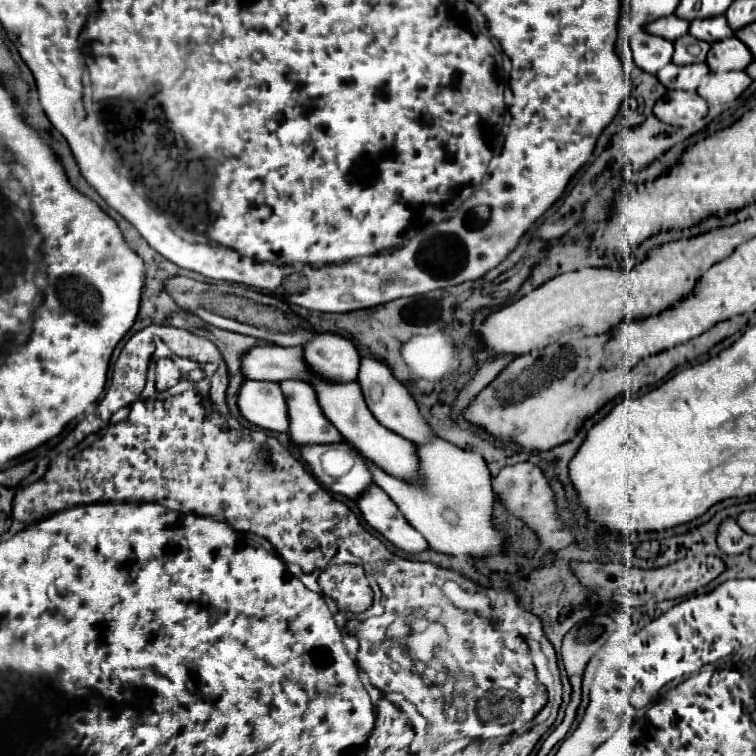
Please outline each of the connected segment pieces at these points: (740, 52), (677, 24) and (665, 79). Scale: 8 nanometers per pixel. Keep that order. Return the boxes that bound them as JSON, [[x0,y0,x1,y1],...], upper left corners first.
[[705,37,751,71],[643,15,689,41],[657,63,709,91]]

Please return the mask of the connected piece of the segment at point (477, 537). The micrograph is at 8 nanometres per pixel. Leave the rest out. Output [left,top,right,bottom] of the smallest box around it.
[365,437,503,557]

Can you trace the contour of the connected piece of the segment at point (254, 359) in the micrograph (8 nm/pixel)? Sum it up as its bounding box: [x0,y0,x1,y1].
[241,345,307,381]

